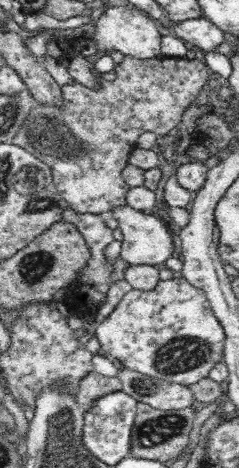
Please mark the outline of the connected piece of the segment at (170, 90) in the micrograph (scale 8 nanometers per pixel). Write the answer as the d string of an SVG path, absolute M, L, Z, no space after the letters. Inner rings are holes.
M124 55L122 62L115 63L115 79L108 81L104 74L98 72L92 61L90 73L96 86L84 86L76 80L60 85L62 104L39 104L32 101L32 110L20 130L16 132L16 146L27 146L40 161L51 167L52 182L61 198L67 203L68 209L84 214L99 214L108 216L116 208L128 206L126 194L130 185L125 183L122 176L123 167L128 164L129 155L136 147L137 138L143 132L165 135L182 120L184 108L193 102L200 89L208 80L209 67L199 57L166 57L158 56L140 60Z

